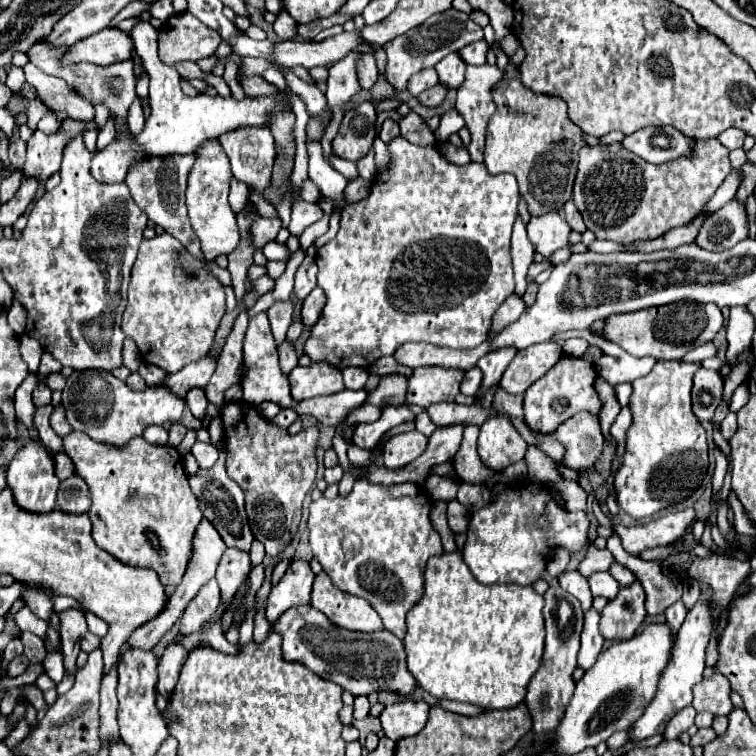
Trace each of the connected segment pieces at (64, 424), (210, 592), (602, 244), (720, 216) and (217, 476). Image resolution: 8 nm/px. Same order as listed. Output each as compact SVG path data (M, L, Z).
M62 405L54 407L54 411L52 411L52 415L50 415L50 425L52 425L52 429L56 431L56 435L60 435L60 437L64 437L64 435L68 435L68 433L72 431L72 427L70 427L68 421L66 421L64 407L62 407Z
M210 579L204 587L200 587L198 595L192 599L192 603L186 607L182 619L180 619L180 633L190 635L200 629L200 625L212 617L220 601L220 587L216 579Z
M594 241L590 245L592 251L596 253L612 253L612 251L626 251L624 245L618 245L618 243L608 243L608 241Z
M732 199L704 219L704 227L700 227L700 235L696 235L694 243L706 251L724 251L744 237L748 237L746 207L738 199Z
M222 441L218 443L218 455L220 455L218 461L210 469L202 469L202 471L198 471L196 475L190 477L190 487L200 501L202 515L216 527L216 531L224 539L226 547L236 547L236 549L248 553L250 545L254 541L254 535L248 527L248 517L246 517L246 511L244 511L244 493L226 473L226 451L224 451Z

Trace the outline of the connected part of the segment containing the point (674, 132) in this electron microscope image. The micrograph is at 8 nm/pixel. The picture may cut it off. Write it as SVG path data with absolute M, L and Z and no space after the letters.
M646 127L624 137L622 145L648 163L670 163L678 157L692 157L692 141L676 127Z

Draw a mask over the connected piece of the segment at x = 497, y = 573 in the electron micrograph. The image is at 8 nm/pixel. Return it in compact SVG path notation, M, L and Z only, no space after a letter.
M544 487L538 495L532 495L526 489L524 493L522 489L516 489L516 493L498 493L494 503L472 513L462 557L472 575L484 585L532 585L536 579L540 579L552 549L566 547L570 553L576 553L588 543L586 533L586 513L566 511L556 503L550 489Z

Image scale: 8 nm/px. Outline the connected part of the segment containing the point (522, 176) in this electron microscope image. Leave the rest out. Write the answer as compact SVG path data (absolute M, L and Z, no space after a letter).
M510 63L502 81L492 89L492 95L496 101L496 113L488 121L484 149L484 165L488 173L512 173L530 215L560 211L564 203L572 199L578 149L586 145L580 127L568 119L566 103L558 97L536 95L524 87L518 67Z

